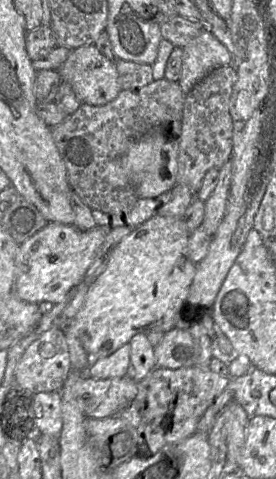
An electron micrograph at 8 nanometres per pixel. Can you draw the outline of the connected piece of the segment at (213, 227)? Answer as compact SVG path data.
M228 160L220 169L218 182L211 195L204 202L204 219L200 226L203 226L206 233L214 235L222 221L227 204L232 175L232 164Z

